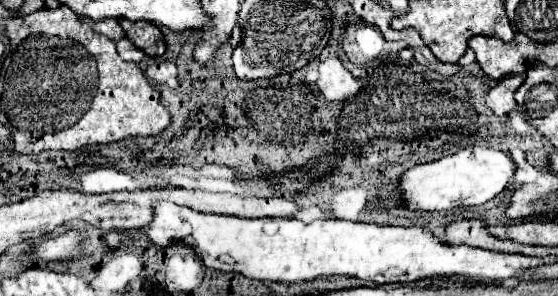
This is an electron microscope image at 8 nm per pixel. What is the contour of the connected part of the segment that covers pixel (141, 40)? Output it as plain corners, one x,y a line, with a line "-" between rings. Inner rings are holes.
119,19
119,25
123,27
125,37
143,53
151,57
165,53
165,39
163,33
157,29
157,25
147,21
129,21
129,19

